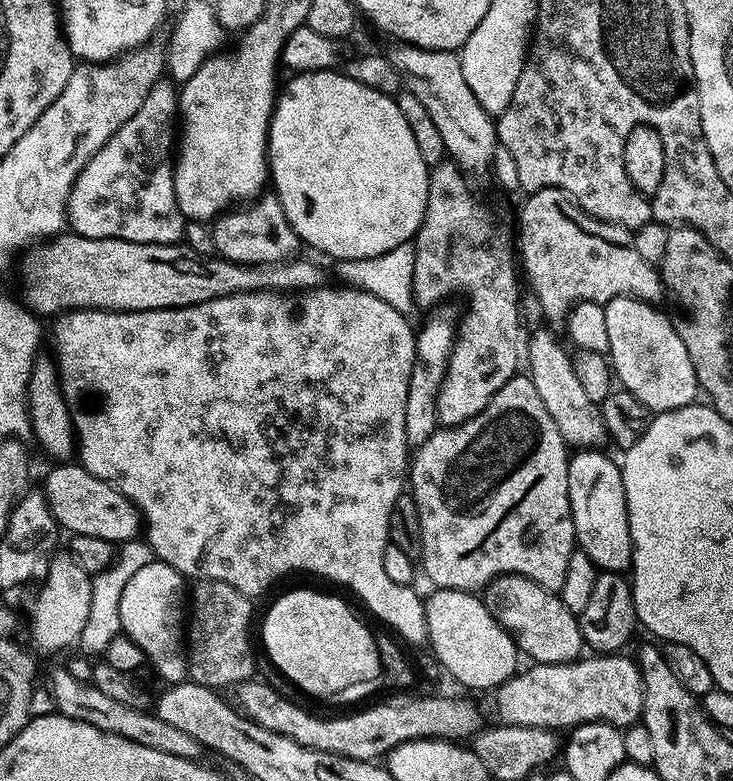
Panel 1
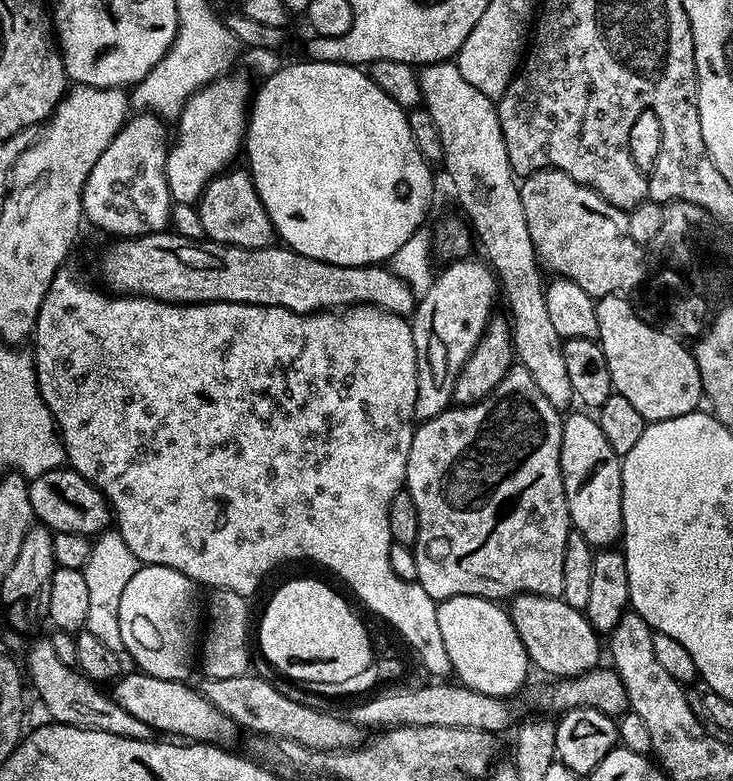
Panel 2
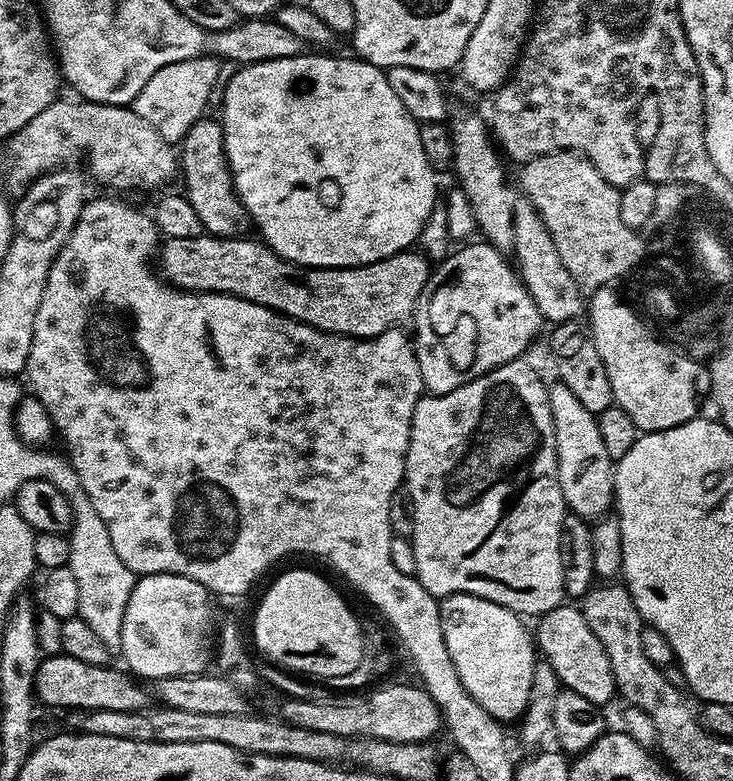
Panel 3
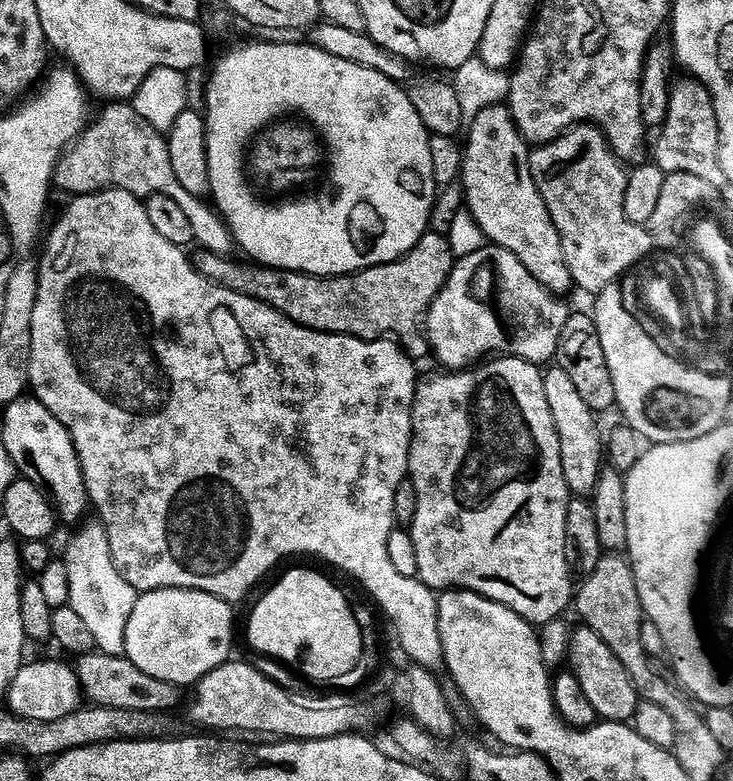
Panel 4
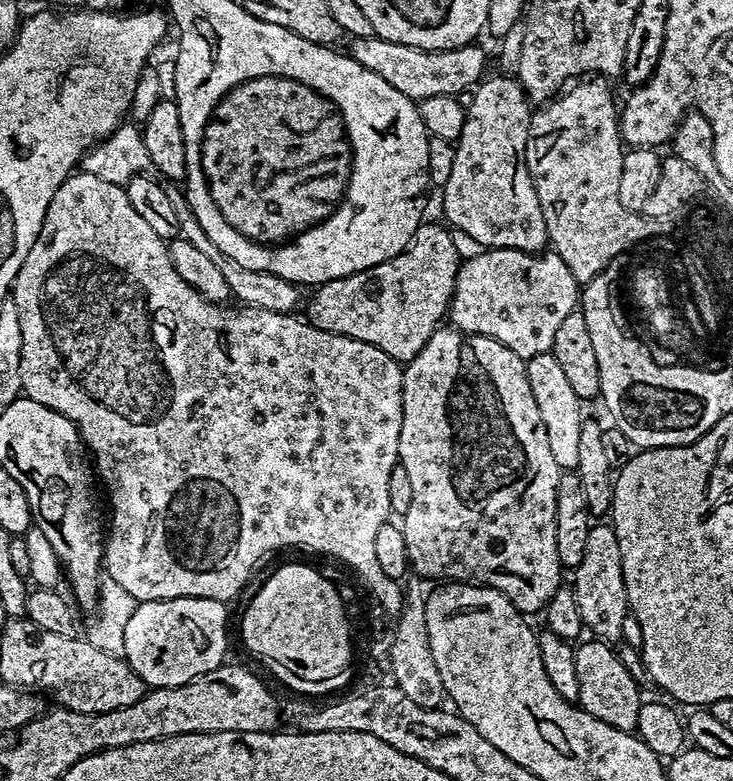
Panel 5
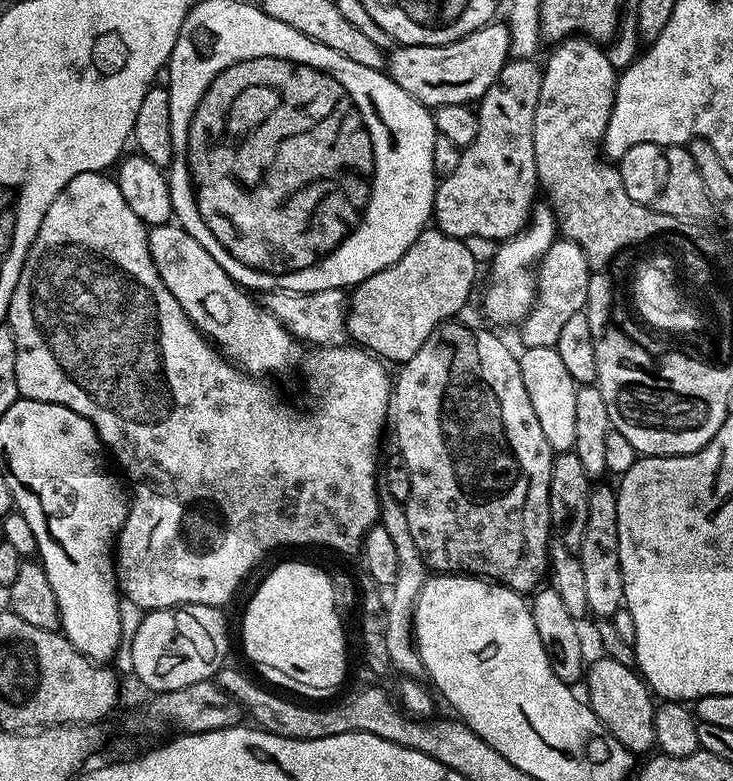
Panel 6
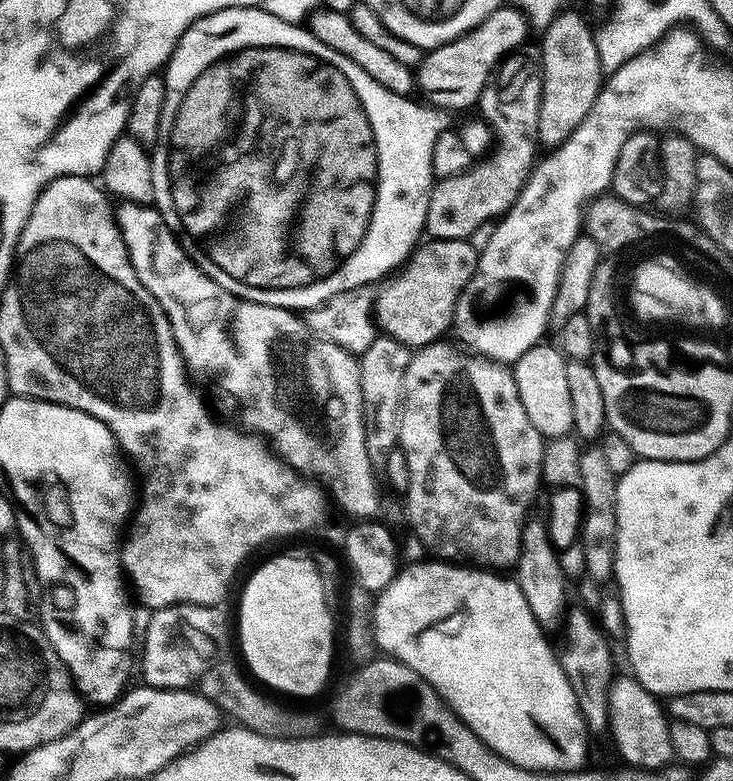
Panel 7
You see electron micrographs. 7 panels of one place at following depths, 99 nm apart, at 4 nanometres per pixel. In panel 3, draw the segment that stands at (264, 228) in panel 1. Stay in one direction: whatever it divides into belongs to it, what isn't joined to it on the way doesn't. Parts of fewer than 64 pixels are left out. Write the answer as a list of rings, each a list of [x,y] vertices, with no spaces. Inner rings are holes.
[[[208,119],[196,120],[178,144],[178,168],[182,173],[182,180],[184,176],[182,192],[183,195],[187,196],[190,206],[194,206],[207,235],[217,238],[240,238],[247,233],[244,231],[250,228],[248,212],[242,206],[242,202],[236,193],[236,187],[232,184],[232,172],[228,169],[228,159],[224,153],[224,130],[221,121],[219,119]]]

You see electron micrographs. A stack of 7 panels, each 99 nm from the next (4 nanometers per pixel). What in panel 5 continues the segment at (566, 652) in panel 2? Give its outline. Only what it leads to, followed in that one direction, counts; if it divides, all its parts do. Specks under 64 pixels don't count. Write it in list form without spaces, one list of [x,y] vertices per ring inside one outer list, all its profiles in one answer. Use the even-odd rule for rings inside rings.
[[[595,638],[586,640],[576,648],[579,707],[618,730],[632,732],[638,722],[638,710],[642,703],[640,688],[636,685],[635,678],[628,673],[627,666],[612,653],[615,651],[609,645]]]

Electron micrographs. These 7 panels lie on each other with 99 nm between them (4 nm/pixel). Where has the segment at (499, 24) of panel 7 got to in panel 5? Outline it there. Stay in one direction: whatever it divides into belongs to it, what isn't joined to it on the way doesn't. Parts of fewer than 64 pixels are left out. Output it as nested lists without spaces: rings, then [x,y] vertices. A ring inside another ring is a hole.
[[[375,34],[355,37],[351,43],[351,60],[358,62],[361,68],[370,70],[378,78],[382,78],[384,83],[392,87],[393,92],[406,94],[408,100],[417,102],[426,98],[434,98],[435,95],[440,94],[459,97],[460,92],[466,91],[465,93],[467,93],[469,90],[475,89],[485,75],[484,67],[488,64],[483,50],[476,48],[475,43],[437,52],[406,46],[402,42],[383,40]]]

